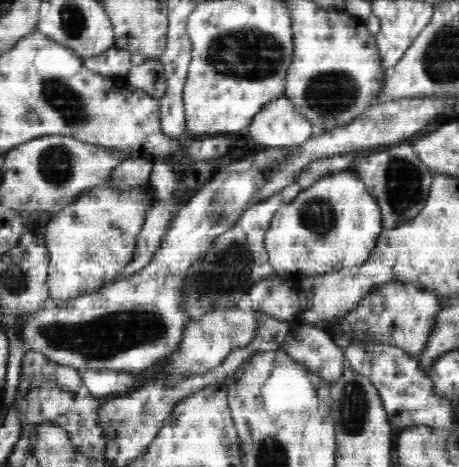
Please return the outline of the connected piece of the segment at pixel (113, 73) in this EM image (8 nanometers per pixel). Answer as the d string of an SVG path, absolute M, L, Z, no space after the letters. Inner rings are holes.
M116 44L97 57L84 57L83 63L94 73L113 79L124 79L133 67L131 54L118 48Z

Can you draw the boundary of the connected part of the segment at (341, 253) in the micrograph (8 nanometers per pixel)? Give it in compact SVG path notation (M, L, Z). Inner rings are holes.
M350 172L324 175L298 193L296 198L281 206L274 214L265 234L265 247L275 276L295 281L303 277L326 274L340 269L357 267L366 262L377 246L383 231L381 207L368 192L359 176Z

